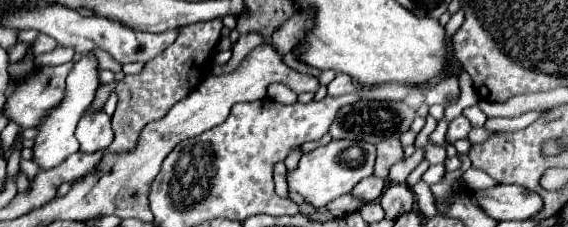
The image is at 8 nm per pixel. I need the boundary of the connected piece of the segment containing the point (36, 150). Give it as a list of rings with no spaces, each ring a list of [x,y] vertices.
[[[93,53],[83,55],[73,71],[67,77],[67,87],[65,87],[65,97],[61,101],[61,105],[53,107],[49,111],[47,117],[43,117],[43,121],[37,125],[37,137],[35,137],[35,145],[33,145],[33,161],[39,165],[41,171],[53,169],[57,165],[61,165],[71,153],[79,151],[77,139],[75,139],[75,127],[79,123],[79,119],[83,117],[85,109],[89,109],[91,101],[95,99],[95,91],[99,87],[99,79],[97,79],[97,59],[93,57]]]

